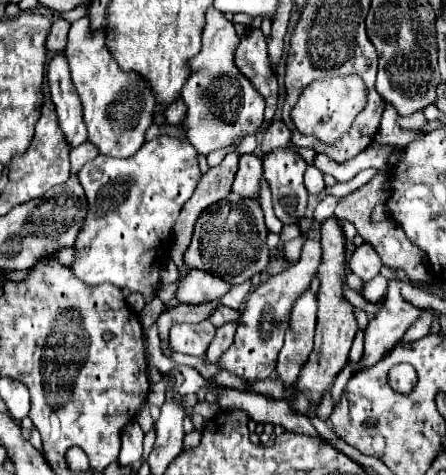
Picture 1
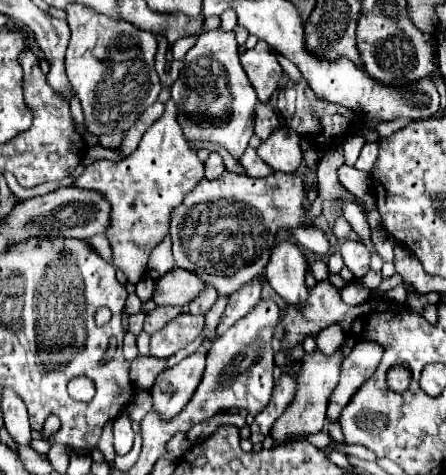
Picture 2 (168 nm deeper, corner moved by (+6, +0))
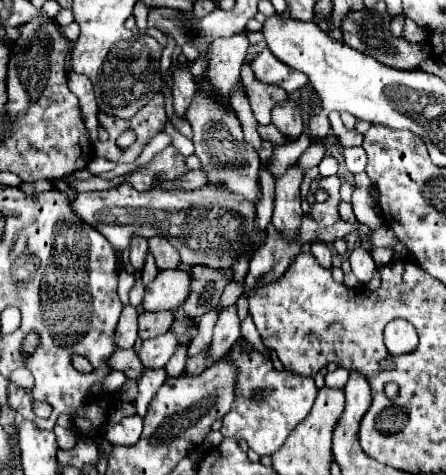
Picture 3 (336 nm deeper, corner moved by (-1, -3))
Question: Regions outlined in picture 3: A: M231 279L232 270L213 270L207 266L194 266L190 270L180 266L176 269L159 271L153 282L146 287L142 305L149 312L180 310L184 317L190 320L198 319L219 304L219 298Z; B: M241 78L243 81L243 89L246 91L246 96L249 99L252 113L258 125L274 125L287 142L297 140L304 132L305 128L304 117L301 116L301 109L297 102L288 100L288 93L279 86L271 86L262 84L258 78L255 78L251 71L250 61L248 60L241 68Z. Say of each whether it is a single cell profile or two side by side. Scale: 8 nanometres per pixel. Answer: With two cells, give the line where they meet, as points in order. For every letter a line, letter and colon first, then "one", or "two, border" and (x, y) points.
A: two, border (189, 270), (191, 280), (190, 291), (180, 310)
B: two, border (288, 100), (277, 105), (271, 111), (272, 124)

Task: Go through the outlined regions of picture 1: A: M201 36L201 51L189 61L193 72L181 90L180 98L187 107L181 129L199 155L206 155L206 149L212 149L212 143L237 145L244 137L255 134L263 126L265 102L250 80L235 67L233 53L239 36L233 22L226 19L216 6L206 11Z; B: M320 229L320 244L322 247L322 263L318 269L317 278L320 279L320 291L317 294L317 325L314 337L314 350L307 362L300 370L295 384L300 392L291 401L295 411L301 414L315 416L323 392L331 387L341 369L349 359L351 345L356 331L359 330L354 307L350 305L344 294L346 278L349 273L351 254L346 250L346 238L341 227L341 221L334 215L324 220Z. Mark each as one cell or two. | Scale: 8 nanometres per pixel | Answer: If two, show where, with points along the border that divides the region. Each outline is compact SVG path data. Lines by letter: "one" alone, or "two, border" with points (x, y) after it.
A: one
B: one

